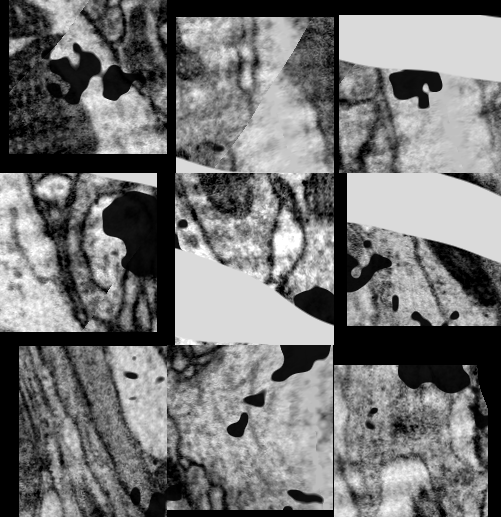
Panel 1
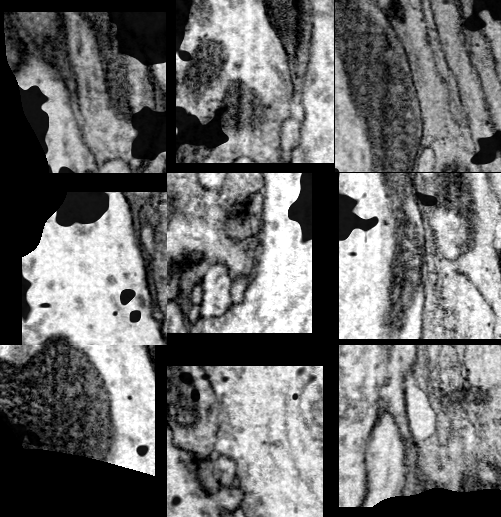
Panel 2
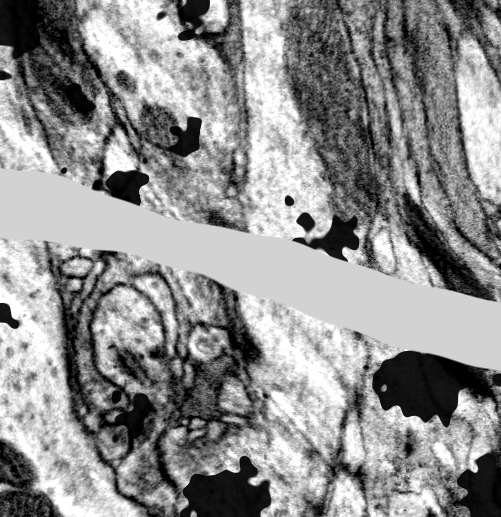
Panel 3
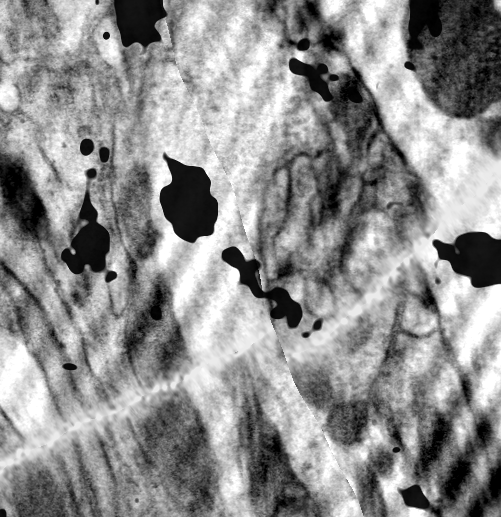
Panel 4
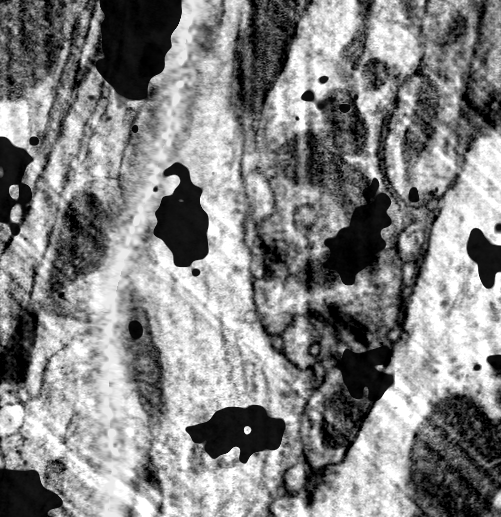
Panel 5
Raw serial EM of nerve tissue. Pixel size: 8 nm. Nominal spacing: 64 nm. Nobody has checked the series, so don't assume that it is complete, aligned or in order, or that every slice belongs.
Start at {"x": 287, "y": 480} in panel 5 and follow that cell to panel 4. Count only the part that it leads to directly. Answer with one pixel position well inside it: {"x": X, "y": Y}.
{"x": 295, "y": 25}

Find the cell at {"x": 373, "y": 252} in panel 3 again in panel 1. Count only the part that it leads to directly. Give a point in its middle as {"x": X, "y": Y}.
{"x": 50, "y": 516}

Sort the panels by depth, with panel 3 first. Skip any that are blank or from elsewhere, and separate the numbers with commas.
3, 1, 4, 2, 5

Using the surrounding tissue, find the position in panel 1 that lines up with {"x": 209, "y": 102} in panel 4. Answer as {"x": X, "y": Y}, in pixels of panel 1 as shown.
{"x": 283, "y": 404}

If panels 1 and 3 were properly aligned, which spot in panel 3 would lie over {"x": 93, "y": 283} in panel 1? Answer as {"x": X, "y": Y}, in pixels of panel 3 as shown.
{"x": 102, "y": 373}

